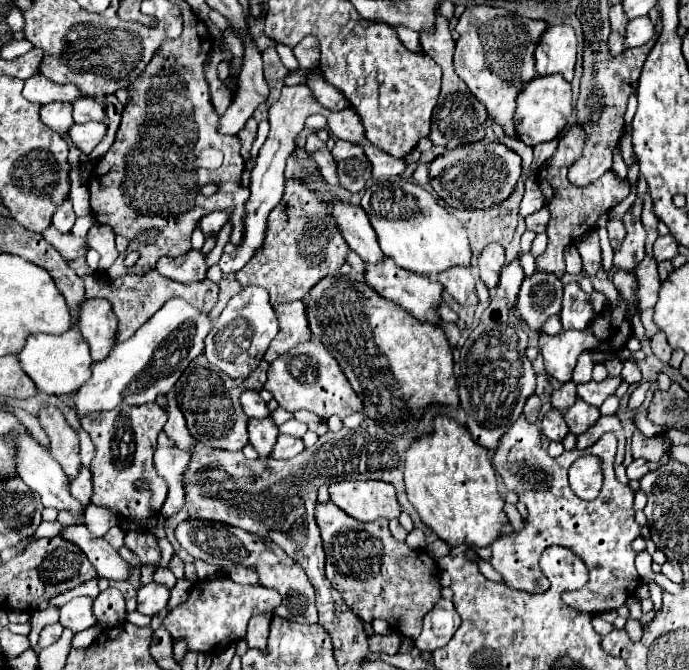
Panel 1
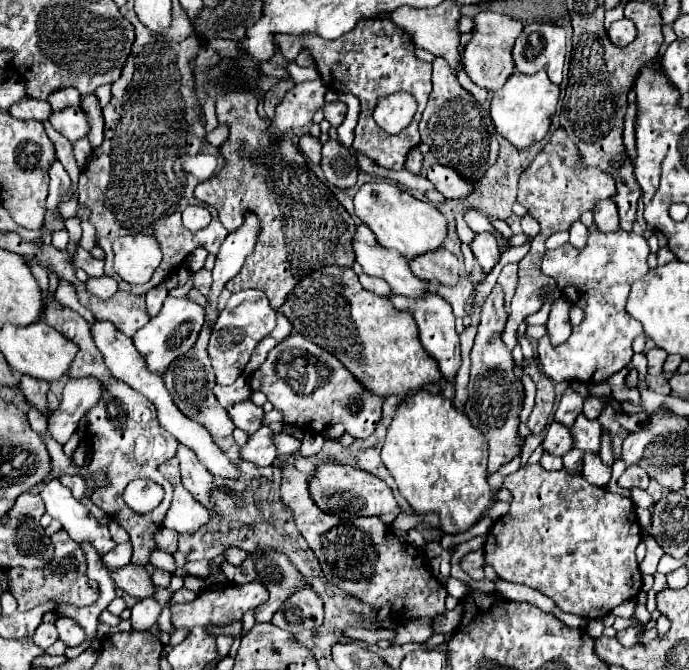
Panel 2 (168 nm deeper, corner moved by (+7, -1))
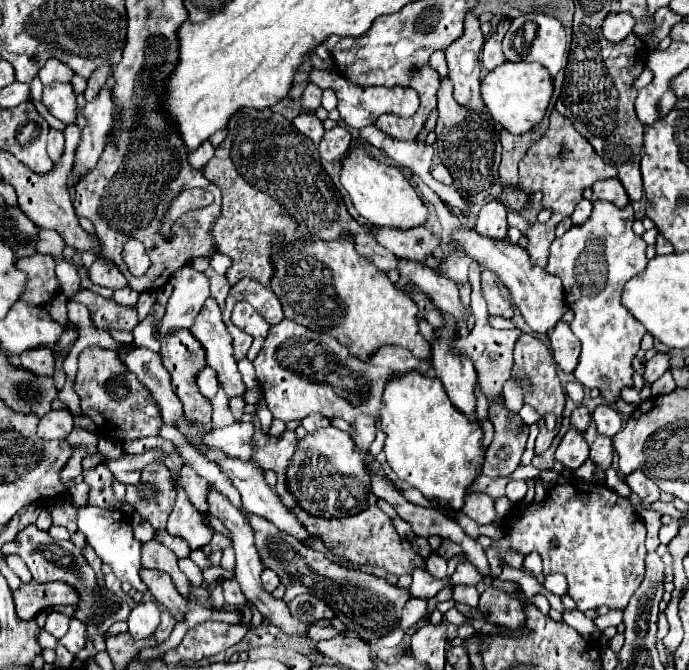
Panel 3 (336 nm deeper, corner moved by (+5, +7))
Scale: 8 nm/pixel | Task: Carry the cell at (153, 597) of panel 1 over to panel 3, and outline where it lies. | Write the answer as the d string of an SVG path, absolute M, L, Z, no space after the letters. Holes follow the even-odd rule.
M143 600L143 602L139 602L139 604L131 610L131 614L129 614L129 618L127 618L129 634L135 636L137 640L151 636L151 634L155 632L155 628L159 626L159 614L161 614L161 610L159 610L157 602L153 602L153 600Z

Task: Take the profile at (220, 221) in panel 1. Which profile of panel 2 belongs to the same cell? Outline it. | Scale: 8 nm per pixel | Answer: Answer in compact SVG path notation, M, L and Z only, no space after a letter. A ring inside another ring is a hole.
M199 247L193 251L187 258L187 268L193 272L197 272L204 267L205 260L208 256L207 250L203 247ZM189 262L189 265L188 265Z

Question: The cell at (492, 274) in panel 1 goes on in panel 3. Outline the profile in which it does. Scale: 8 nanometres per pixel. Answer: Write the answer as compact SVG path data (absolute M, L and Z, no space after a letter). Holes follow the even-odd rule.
M489 202L481 208L475 230L481 236L493 238L493 240L503 240L507 236L507 218L505 216L507 216L507 208L501 202Z

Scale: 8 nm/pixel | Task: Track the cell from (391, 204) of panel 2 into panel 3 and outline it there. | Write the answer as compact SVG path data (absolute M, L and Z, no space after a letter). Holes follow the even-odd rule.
M353 150L345 156L341 170L341 184L349 192L355 210L373 226L411 230L427 224L429 210L415 192L415 188L409 184L409 180L395 166L385 166L369 158L365 150Z

